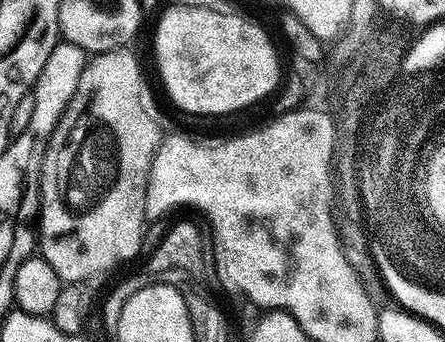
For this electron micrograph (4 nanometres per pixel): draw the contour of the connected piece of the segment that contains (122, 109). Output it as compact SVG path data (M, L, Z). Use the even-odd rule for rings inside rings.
M133 48L109 49L103 53L93 54L87 60L84 71L80 75L80 81L76 83L75 94L68 103L60 123L54 129L50 142L46 145L46 156L40 170L40 208L36 218L36 245L40 255L56 271L56 275L63 283L83 283L89 277L98 277L125 261L130 261L142 249L142 232L146 229L148 218L144 211L146 202L146 188L148 187L148 175L152 167L152 159L156 155L159 143L162 142L164 130L150 106L150 89L146 86L146 77L142 74L142 65L138 57L133 53Z

